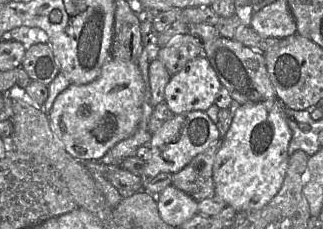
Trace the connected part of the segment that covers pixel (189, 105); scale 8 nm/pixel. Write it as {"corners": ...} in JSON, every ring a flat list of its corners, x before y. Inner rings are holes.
{"corners":[[202,54,170,77,163,102,174,115,206,111,214,103,221,86,208,58]]}

